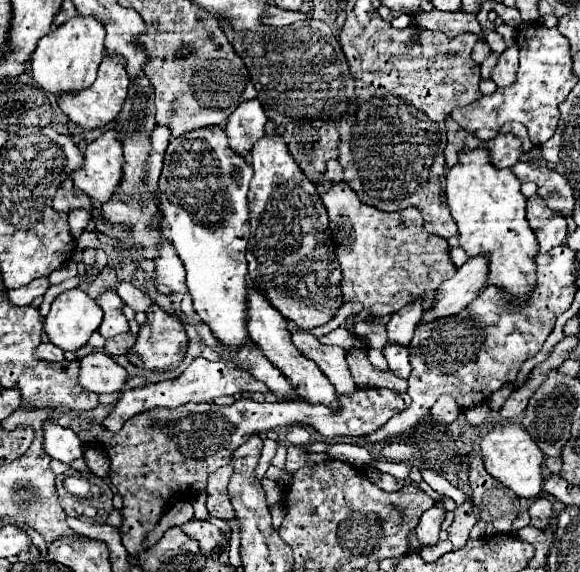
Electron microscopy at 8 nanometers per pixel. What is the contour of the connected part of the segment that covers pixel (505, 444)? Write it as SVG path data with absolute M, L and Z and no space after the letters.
M519 424L495 426L481 442L481 456L483 456L485 470L497 482L501 482L505 488L509 488L517 498L533 500L539 496L539 492L543 488L541 466L543 466L545 456L539 450L539 446L531 440L531 436L525 432L523 426L519 426Z

